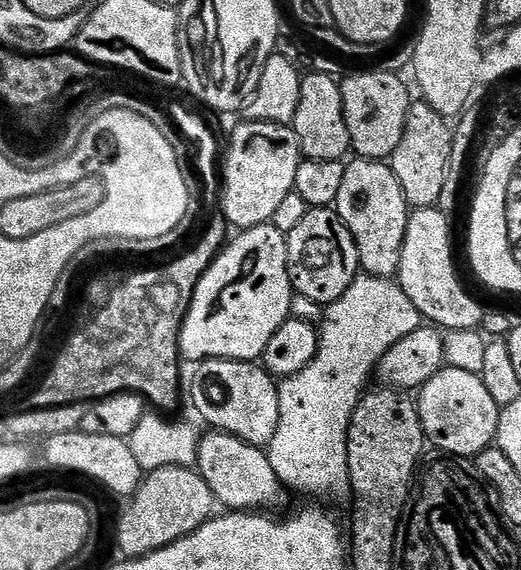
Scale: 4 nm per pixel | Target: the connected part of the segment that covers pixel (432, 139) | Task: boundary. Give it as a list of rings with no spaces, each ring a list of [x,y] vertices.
[[[412,102],[408,106],[408,117],[402,140],[392,152],[390,167],[409,209],[434,208],[440,203],[442,186],[446,182],[446,170],[450,162],[450,146],[453,129],[445,117],[423,102]]]

